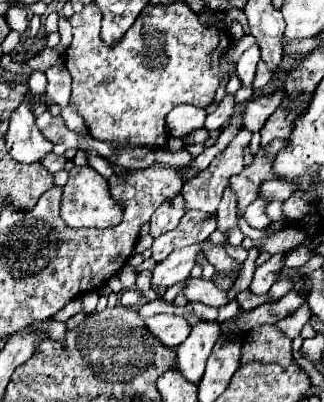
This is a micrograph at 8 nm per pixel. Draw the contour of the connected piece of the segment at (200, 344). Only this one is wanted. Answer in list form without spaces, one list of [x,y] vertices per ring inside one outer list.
[[[187,316],[187,320],[191,322],[191,334],[181,346],[175,348],[175,352],[179,358],[179,372],[183,374],[183,378],[199,386],[205,372],[205,362],[221,334],[221,328],[217,322],[199,322],[193,316]]]

